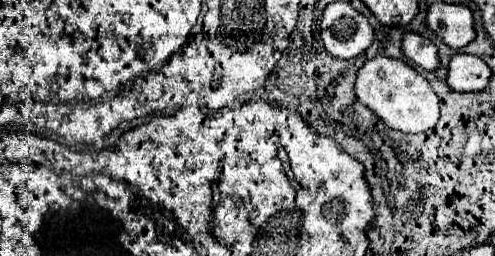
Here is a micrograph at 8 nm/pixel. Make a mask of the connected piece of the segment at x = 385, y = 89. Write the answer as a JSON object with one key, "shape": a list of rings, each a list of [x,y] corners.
{"shape":[[[392,57],[368,59],[356,77],[356,97],[374,111],[390,129],[402,133],[424,133],[438,123],[438,97],[430,83],[410,65]]]}

